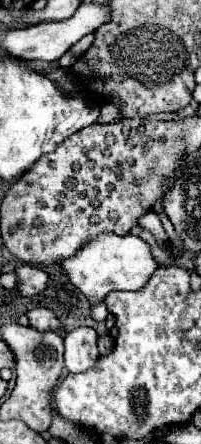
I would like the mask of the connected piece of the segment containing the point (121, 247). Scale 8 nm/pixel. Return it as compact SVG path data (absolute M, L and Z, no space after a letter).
M109 232L89 240L89 244L83 244L83 248L69 260L59 260L59 266L65 270L67 278L71 278L71 284L75 284L75 288L81 290L91 304L103 302L111 290L143 288L151 274L157 270L157 262L153 260L147 242L133 234L115 236Z

